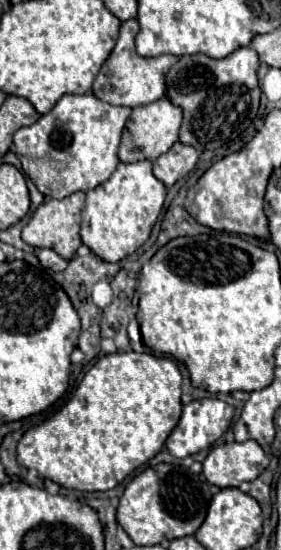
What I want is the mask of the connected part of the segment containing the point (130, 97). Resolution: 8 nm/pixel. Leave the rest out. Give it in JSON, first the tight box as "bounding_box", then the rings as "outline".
{"bounding_box":[94,19,178,107],"outline":[[[128,19],[120,27],[120,37],[116,41],[116,47],[112,55],[102,65],[96,81],[94,81],[94,95],[106,103],[112,105],[126,105],[126,107],[138,107],[144,103],[152,103],[156,99],[162,99],[166,95],[166,73],[168,69],[178,61],[176,55],[158,55],[158,57],[140,57],[134,49],[134,37],[138,33],[138,21]]]}

